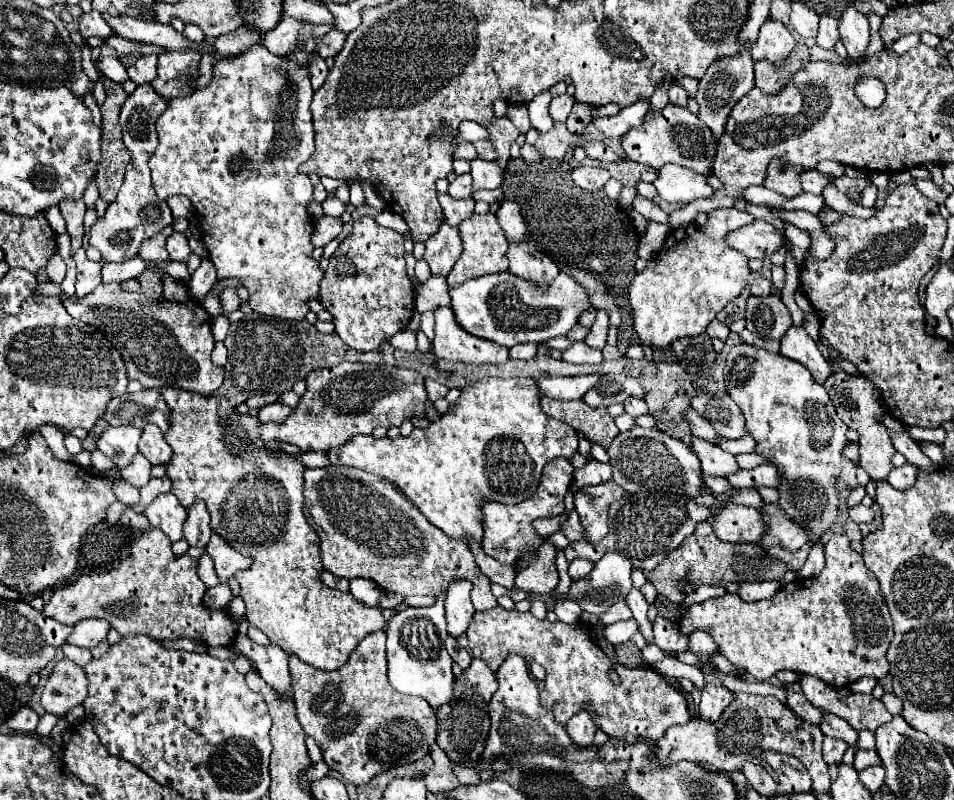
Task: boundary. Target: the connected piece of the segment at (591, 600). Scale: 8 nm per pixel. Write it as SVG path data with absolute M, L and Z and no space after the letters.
M606 553L600 561L596 561L596 565L590 571L590 575L572 581L572 585L570 585L566 595L556 595L552 591L550 599L552 601L570 599L570 601L576 601L582 607L582 611L588 611L588 613L594 613L594 615L602 615L602 613L606 613L606 609L610 609L610 605L614 605L616 601L624 599L630 593L630 589L632 589L630 575L632 575L632 563L628 559L622 559L622 557L614 555L614 553Z

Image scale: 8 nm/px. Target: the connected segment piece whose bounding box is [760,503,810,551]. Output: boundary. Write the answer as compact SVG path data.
M766 503L762 517L768 525L766 537L760 541L762 547L780 543L784 549L798 551L802 545L810 541L810 533L806 533L806 529L802 529L802 525L798 525L796 521L790 521L790 517L786 517L776 503Z

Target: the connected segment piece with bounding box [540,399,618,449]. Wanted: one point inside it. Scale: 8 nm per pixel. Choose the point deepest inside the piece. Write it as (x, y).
(596, 424)

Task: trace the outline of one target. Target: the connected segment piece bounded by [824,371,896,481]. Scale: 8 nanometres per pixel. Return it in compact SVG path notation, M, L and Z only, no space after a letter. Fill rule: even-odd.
M840 371L836 375L830 375L824 381L824 387L836 407L838 417L854 431L858 431L860 435L860 465L866 469L866 473L870 475L870 479L880 481L886 479L888 473L894 469L892 465L892 455L896 453L892 447L892 441L888 437L886 425L882 423L882 413L880 413L880 401L872 397L872 383L866 377L852 377L846 371Z

